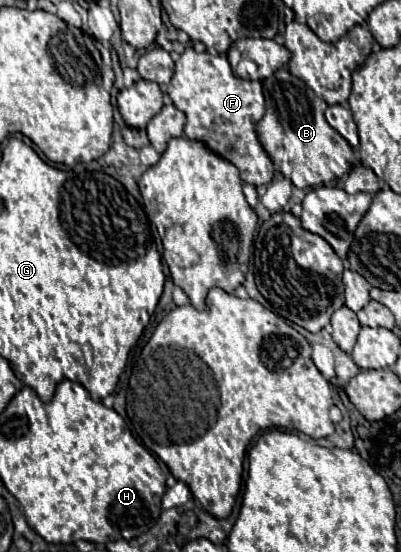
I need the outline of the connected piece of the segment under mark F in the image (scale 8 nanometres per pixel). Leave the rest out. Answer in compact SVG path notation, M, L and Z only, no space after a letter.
M192 47L176 61L174 77L168 85L168 95L174 105L186 113L184 135L188 139L200 139L224 159L232 161L244 183L266 185L274 177L274 167L262 149L256 135L256 121L262 119L265 108L263 86L260 81L236 77L226 57L196 53Z

